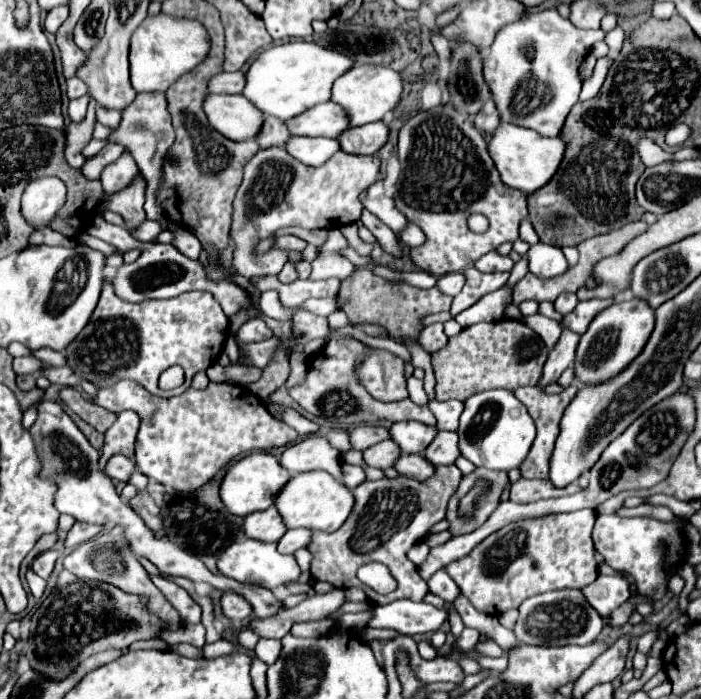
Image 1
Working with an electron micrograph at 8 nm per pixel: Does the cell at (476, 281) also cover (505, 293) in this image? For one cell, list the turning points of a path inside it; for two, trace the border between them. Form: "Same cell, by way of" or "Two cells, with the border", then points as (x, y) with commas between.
Two cells, with the border (455, 317), (457, 314), (473, 306), (473, 304), (476, 304), (483, 296), (495, 292), (495, 290), (500, 290), (506, 285)

